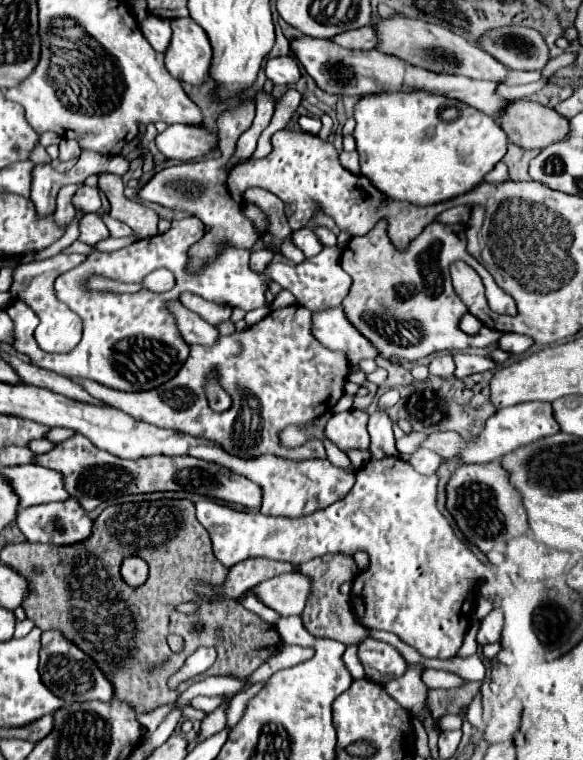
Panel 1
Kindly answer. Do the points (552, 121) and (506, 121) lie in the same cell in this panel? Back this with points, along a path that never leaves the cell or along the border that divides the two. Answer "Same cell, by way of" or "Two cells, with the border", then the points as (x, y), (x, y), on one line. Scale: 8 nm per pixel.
Same cell, by way of (529, 118)

